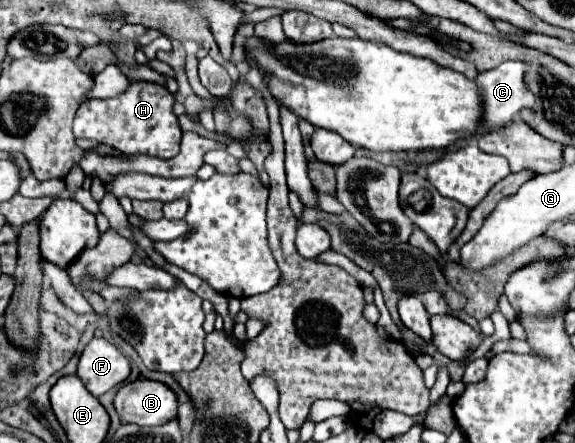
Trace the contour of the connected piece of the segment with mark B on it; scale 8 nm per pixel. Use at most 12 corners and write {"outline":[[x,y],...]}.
{"outline":[[137,378],[113,400],[123,424],[159,426],[177,416],[177,394]]}

